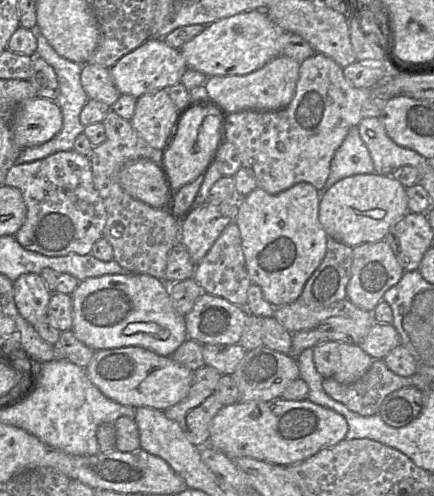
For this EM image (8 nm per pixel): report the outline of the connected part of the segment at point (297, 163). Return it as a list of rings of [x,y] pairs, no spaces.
[[[315,53],[300,63],[299,77],[291,102],[279,110],[231,112],[225,133],[238,152],[243,167],[251,168],[257,186],[269,194],[280,193],[299,182],[323,189],[337,149],[349,130],[362,120],[362,106],[370,98],[385,101],[401,95],[393,80],[372,88],[355,88],[345,79],[343,68],[331,58]]]

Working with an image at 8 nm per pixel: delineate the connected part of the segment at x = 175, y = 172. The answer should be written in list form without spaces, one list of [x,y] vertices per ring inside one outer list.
[[[195,107],[184,115],[178,126],[177,134],[171,145],[164,151],[162,159],[168,184],[171,188],[169,193],[173,198],[175,197],[175,191],[195,181],[196,177],[205,168],[217,142],[217,125],[218,117],[207,109]]]

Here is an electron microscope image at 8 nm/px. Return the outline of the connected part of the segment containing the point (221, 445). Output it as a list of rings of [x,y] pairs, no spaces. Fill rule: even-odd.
[[[278,398],[267,402],[251,401],[224,406],[212,419],[209,431],[207,446],[224,453],[230,459],[250,457],[275,465],[290,466],[306,460],[321,449],[334,446],[344,440],[348,425],[342,415],[314,404],[308,399],[290,401]]]

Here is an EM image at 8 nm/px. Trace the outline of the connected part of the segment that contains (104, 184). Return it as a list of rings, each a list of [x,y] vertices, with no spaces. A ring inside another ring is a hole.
[[[112,109],[103,120],[106,140],[98,146],[93,146],[90,159],[93,182],[106,210],[106,224],[104,227],[105,238],[113,248],[114,260],[131,273],[144,273],[165,281],[167,259],[171,249],[180,242],[181,220],[174,216],[168,207],[154,208],[126,193],[119,184],[119,172],[128,162],[139,158],[154,159],[156,151],[133,128],[130,121],[123,119]]]

